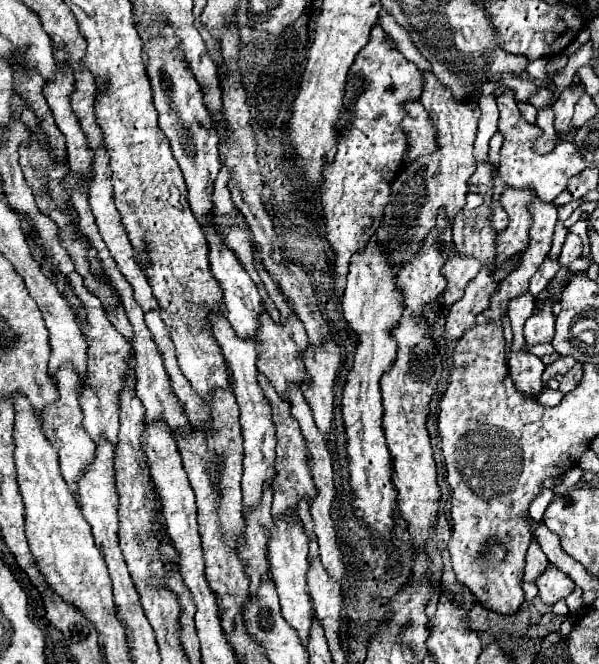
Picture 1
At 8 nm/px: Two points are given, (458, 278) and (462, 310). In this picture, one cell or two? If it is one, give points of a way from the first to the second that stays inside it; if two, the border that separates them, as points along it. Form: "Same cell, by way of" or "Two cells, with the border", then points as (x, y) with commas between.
Two cells, with the border (446, 310), (463, 298), (469, 281), (472, 281), (482, 268)

